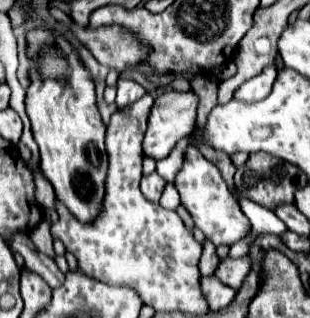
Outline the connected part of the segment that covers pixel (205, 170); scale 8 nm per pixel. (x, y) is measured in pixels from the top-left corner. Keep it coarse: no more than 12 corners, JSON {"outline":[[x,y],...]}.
{"outline":[[189,145],[173,181],[181,205],[215,245],[251,223],[219,169]]}

